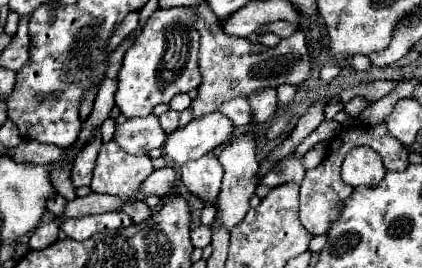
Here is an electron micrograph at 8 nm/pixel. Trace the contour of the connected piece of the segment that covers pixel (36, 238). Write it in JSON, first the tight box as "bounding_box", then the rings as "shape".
{"bounding_box":[28,222,58,248],"shape":[[[48,222],[48,224],[40,224],[40,228],[36,228],[30,236],[28,246],[30,248],[46,248],[52,242],[56,242],[58,238],[58,224],[56,222]]]}

